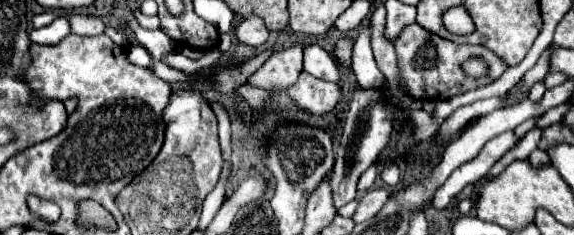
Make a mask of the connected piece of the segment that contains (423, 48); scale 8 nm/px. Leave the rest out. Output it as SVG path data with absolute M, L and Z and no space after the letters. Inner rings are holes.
M411 23L411 25L403 27L403 31L393 41L393 47L397 51L397 67L399 67L399 77L401 77L399 87L417 101L451 99L455 95L461 95L471 89L493 83L507 69L507 65L503 65L503 61L499 61L499 57L495 57L495 53L491 53L491 49L487 49L483 45L455 45L451 41L443 41L441 37L435 37L433 33L423 29L419 23ZM473 55L483 57L489 63L487 77L473 79L461 71L461 63Z

